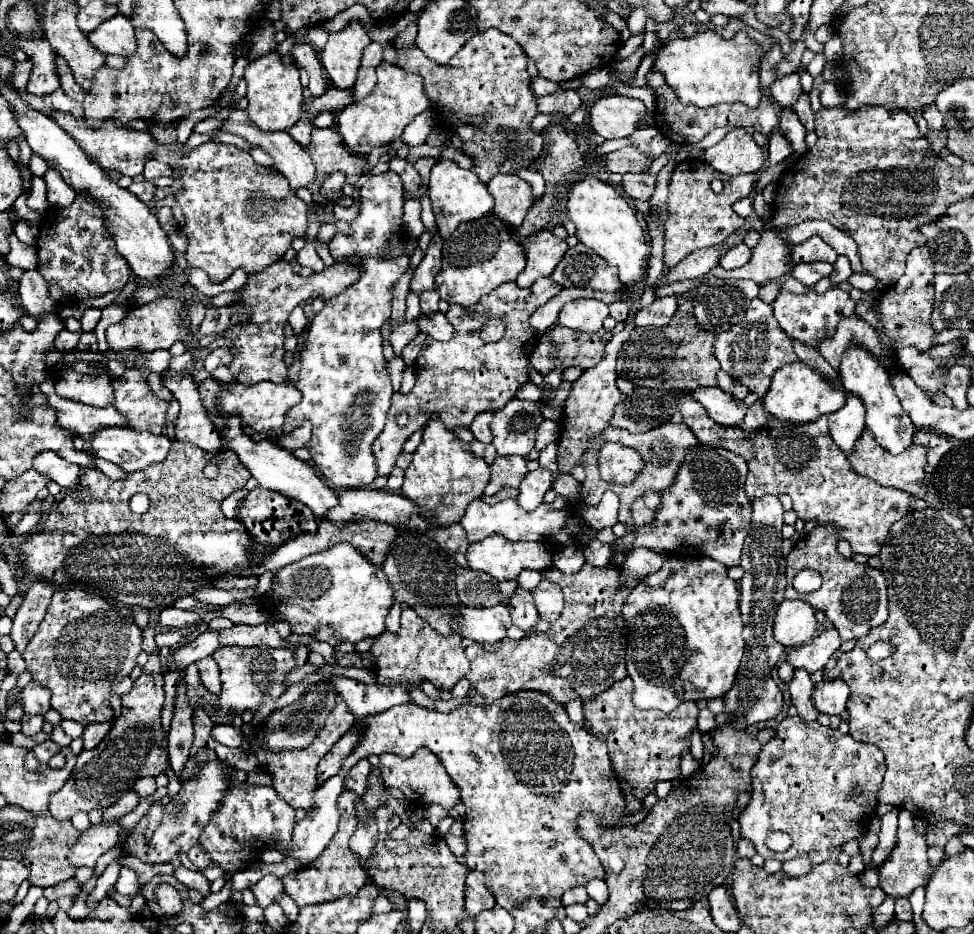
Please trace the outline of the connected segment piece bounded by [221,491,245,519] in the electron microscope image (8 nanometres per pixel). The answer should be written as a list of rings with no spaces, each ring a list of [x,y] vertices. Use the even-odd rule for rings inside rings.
[[[237,491],[237,493],[231,493],[231,495],[223,501],[221,509],[223,509],[223,515],[225,515],[225,517],[229,517],[229,519],[235,519],[235,517],[237,517],[237,513],[239,513],[239,505],[241,505],[243,495],[245,495],[245,493]]]

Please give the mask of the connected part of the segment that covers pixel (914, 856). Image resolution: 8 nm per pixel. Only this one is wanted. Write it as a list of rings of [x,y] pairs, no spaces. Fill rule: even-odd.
[[[900,809],[898,813],[898,829],[897,842],[895,849],[891,851],[889,859],[879,865],[879,887],[891,895],[891,897],[909,897],[917,887],[925,887],[929,881],[929,871],[931,871],[931,863],[927,857],[927,841],[925,835],[921,835],[915,827],[915,817],[911,812]]]

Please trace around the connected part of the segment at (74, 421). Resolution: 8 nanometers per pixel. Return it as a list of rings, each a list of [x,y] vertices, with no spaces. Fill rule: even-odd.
[[[53,379],[46,380],[39,389],[47,396],[49,405],[55,409],[57,425],[61,429],[67,429],[75,435],[89,437],[89,433],[95,433],[101,427],[117,427],[117,425],[125,427],[125,419],[119,417],[117,409],[99,409],[79,401],[63,399],[55,393]]]

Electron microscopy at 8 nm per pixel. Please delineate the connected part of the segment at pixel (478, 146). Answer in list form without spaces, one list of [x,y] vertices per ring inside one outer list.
[[[487,29],[477,31],[461,49],[459,53],[447,63],[447,65],[435,65],[435,61],[429,61],[421,49],[411,43],[397,49],[397,65],[405,71],[419,73],[425,81],[425,93],[429,93],[429,99],[433,101],[433,107],[447,119],[459,119],[455,123],[455,129],[463,141],[463,151],[475,159],[473,171],[483,183],[489,183],[493,175],[497,173],[517,173],[523,167],[531,167],[533,161],[541,155],[543,149],[543,135],[529,129],[531,119],[537,115],[537,99],[529,89],[529,73],[527,73],[527,61],[523,47],[513,41],[513,37],[501,33],[499,29]]]

